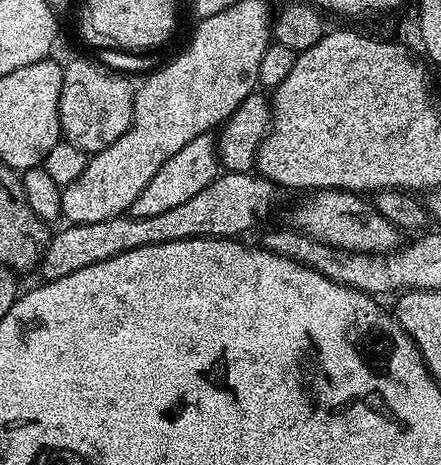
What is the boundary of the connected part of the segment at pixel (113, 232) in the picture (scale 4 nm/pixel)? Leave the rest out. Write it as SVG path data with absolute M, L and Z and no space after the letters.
M221 173L198 196L177 204L159 216L146 216L145 218L133 218L121 216L110 220L98 220L98 224L68 224L51 235L48 239L48 247L42 256L38 267L39 277L45 282L53 282L62 276L70 276L70 272L78 272L78 268L86 268L90 264L98 264L102 260L110 260L110 256L118 256L122 252L130 252L134 248L146 248L150 244L166 244L170 240L186 240L187 238L236 238L244 236L251 226L256 226L276 206L281 191L268 178L260 177L259 173L234 174Z

